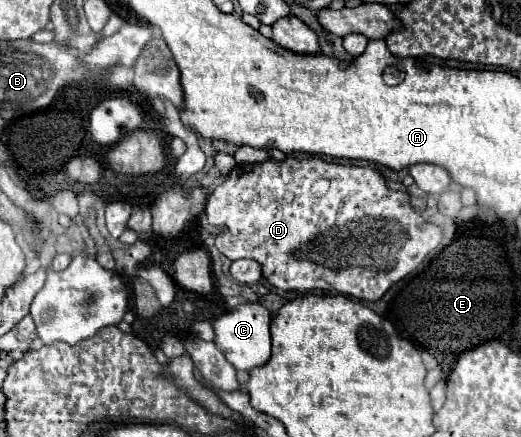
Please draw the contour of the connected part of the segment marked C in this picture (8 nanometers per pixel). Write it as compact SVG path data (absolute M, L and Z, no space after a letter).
M242 304L240 308L226 312L212 320L216 332L216 346L226 354L226 360L236 370L252 370L264 366L270 360L270 322L272 314L260 304Z

